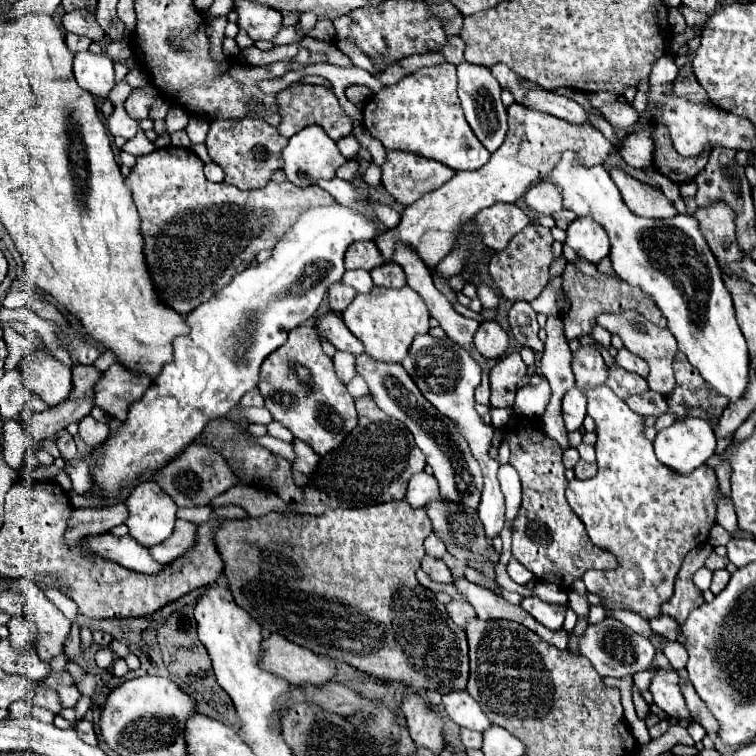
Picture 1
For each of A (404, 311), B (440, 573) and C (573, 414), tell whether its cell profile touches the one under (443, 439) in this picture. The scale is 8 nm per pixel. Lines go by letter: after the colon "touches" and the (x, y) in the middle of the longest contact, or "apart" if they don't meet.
A: touches (381, 361)
B: apart
C: apart

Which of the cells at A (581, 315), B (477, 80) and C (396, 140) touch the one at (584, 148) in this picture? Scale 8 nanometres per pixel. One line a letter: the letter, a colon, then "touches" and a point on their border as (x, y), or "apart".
A: apart
B: touches (505, 134)
C: touches (475, 168)

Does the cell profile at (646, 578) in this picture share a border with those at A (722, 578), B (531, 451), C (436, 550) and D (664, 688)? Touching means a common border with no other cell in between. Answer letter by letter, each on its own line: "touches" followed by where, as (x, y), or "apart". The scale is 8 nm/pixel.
A: apart
B: touches (589, 537)
C: apart
D: apart

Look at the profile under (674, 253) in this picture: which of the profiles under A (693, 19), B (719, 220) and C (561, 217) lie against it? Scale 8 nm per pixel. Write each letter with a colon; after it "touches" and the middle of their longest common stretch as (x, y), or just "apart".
A: apart
B: touches (706, 243)
C: touches (571, 211)

